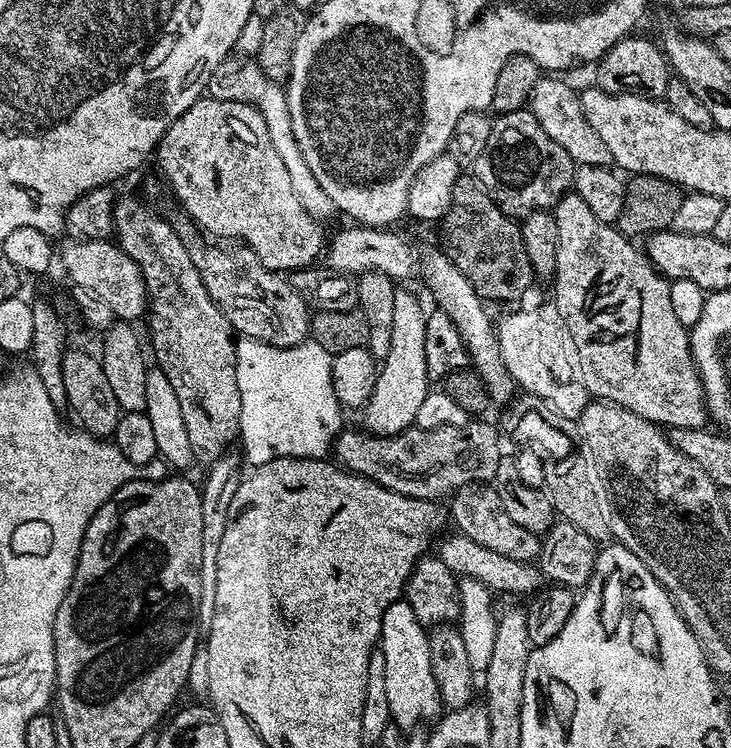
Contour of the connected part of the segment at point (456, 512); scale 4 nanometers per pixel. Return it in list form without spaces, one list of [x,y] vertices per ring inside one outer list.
[[[469,486],[460,489],[451,497],[452,512],[450,508],[450,520],[457,524],[455,526],[458,532],[465,535],[466,538],[478,542],[481,546],[486,546],[495,553],[504,554],[507,558],[524,561],[535,561],[541,555],[542,540],[537,533],[518,526],[518,522],[514,522],[514,518],[510,518],[510,514],[506,514],[506,506],[502,506],[502,498],[498,498],[495,487],[492,486]]]

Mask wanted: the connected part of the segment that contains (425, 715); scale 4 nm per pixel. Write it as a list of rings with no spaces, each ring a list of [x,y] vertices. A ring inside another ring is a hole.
[[[407,599],[394,601],[382,618],[378,651],[386,658],[386,702],[390,702],[391,723],[401,730],[419,729],[423,720],[435,721],[442,712],[428,634]]]

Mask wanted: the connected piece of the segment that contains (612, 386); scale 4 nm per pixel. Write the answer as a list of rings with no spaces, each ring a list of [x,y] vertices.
[[[569,190],[557,201],[554,211],[558,222],[558,262],[556,263],[556,275],[554,277],[554,285],[556,284],[554,303],[562,314],[564,325],[568,327],[568,339],[576,348],[576,357],[580,359],[580,365],[582,366],[582,382],[586,386],[589,397],[600,402],[616,404],[619,408],[630,410],[634,414],[646,418],[651,424],[663,426],[665,429],[705,427],[706,421],[709,419],[708,410],[702,395],[700,375],[696,373],[696,366],[692,362],[690,332],[686,324],[684,328],[679,314],[676,313],[676,304],[672,301],[673,285],[656,271],[656,267],[647,255],[641,249],[639,252],[632,245],[635,243],[625,236],[619,228],[606,222],[598,222],[598,218],[594,218],[594,213],[590,211],[590,206],[586,206],[586,202],[582,202],[582,198],[578,198],[578,194],[574,190]]]

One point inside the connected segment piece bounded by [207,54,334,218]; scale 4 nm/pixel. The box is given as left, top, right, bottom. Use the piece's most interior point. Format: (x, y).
(239, 78)

